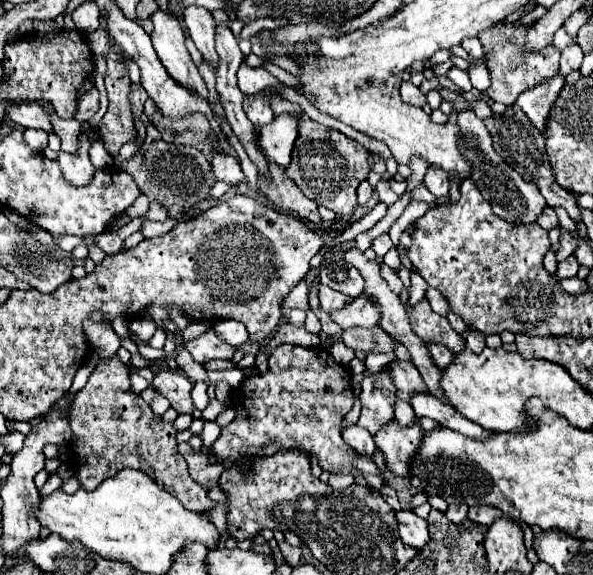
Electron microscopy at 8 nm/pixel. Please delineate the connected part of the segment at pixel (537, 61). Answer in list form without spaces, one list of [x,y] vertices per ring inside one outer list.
[[[506,24],[500,28],[488,28],[478,36],[484,50],[490,54],[488,62],[486,62],[488,70],[490,70],[490,78],[492,78],[492,84],[488,88],[488,96],[494,102],[502,102],[506,106],[512,106],[522,92],[532,90],[540,82],[550,80],[558,74],[560,50],[556,50],[554,46],[540,50],[540,54],[532,54],[528,58],[528,62],[520,62],[520,50],[524,48],[524,34],[526,34],[526,28],[518,28],[516,24]]]

